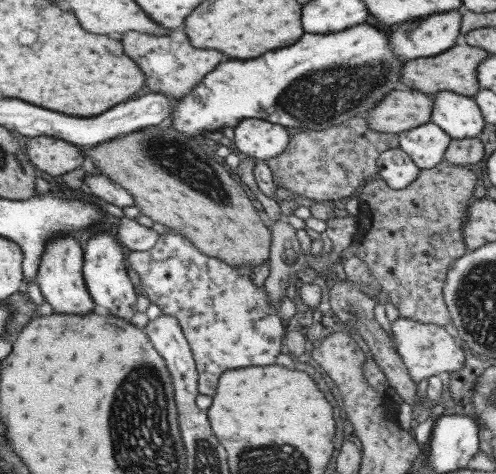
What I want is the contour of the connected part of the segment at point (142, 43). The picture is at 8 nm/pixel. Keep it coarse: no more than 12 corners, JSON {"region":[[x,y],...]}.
{"region":[[133,31],[129,55],[153,92],[183,100],[229,57],[185,31]]}

